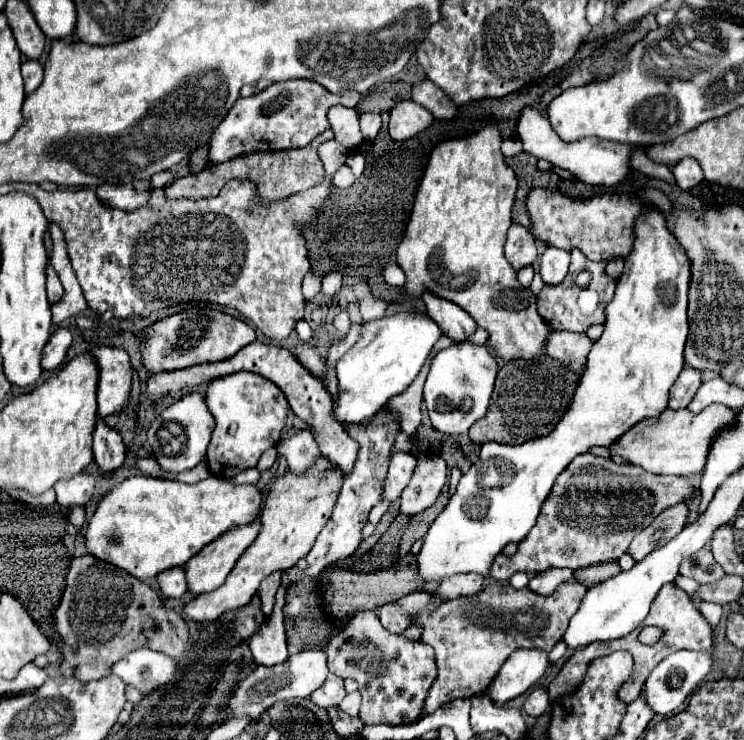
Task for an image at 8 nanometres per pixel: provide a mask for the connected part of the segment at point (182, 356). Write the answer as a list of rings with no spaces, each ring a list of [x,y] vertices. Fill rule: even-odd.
[[[186,308],[184,312],[166,316],[154,322],[150,328],[146,328],[140,342],[140,354],[144,368],[150,374],[158,374],[190,368],[196,364],[228,360],[238,350],[248,346],[254,338],[256,338],[254,330],[230,314],[212,308]]]

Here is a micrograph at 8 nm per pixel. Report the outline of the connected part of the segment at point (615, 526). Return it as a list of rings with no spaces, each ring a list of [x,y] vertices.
[[[580,454],[556,478],[552,492],[542,504],[540,516],[528,536],[518,544],[514,556],[498,554],[488,576],[466,572],[446,578],[432,602],[478,594],[486,578],[508,582],[514,572],[544,572],[550,568],[588,568],[592,564],[614,562],[630,546],[632,538],[644,530],[662,510],[674,502],[698,496],[700,488],[680,476],[656,476],[632,464],[614,464],[610,458]]]

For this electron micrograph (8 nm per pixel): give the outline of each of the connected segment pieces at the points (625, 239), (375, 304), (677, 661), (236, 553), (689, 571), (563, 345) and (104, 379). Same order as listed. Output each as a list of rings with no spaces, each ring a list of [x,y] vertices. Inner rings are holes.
[[[534,188],[528,196],[528,212],[532,218],[532,234],[546,244],[570,250],[580,248],[588,260],[608,260],[626,256],[632,248],[634,218],[642,212],[642,204],[630,194],[602,194],[590,200],[572,200],[564,192],[550,192]]]
[[[366,296],[364,300],[360,300],[360,314],[362,314],[364,322],[370,322],[370,320],[376,320],[376,318],[382,318],[386,306],[388,306],[386,300],[378,300],[374,296]]]
[[[678,650],[676,654],[670,654],[664,658],[648,676],[646,680],[646,694],[648,694],[648,704],[656,714],[668,716],[672,712],[680,712],[686,708],[688,694],[692,696],[708,678],[708,674],[714,668],[712,652],[694,652],[694,650]]]
[[[256,516],[252,522],[248,522],[244,526],[236,526],[232,530],[224,532],[222,538],[216,538],[208,546],[204,546],[204,550],[200,550],[200,554],[196,554],[196,558],[190,558],[188,564],[186,564],[188,592],[192,596],[196,596],[196,594],[202,594],[202,592],[212,592],[218,586],[222,586],[226,576],[228,576],[228,572],[234,568],[234,564],[238,562],[242,552],[256,540],[260,530],[262,530],[262,522],[260,522],[260,516]]]
[[[708,548],[698,550],[680,564],[680,574],[694,578],[698,584],[708,584],[724,577],[722,566],[714,560]]]
[[[552,330],[548,336],[546,352],[550,358],[560,360],[564,366],[568,366],[578,376],[582,376],[592,344],[594,344],[594,340],[590,340],[586,334]]]
[[[90,348],[88,354],[98,364],[98,412],[100,416],[108,416],[112,412],[120,412],[130,394],[132,384],[132,364],[128,354],[122,348]]]

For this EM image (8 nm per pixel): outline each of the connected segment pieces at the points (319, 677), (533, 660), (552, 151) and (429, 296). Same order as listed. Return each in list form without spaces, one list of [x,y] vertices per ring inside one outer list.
[[[302,650],[294,656],[288,656],[286,662],[276,664],[276,666],[258,666],[246,680],[242,680],[230,700],[226,702],[226,720],[234,716],[248,714],[252,720],[258,720],[260,714],[272,706],[276,700],[288,700],[288,698],[306,698],[310,696],[316,688],[324,684],[328,676],[328,666],[326,666],[326,654],[324,650]]]
[[[520,648],[500,668],[492,686],[488,686],[488,696],[496,704],[504,704],[520,694],[524,694],[530,686],[534,686],[544,670],[548,668],[548,652],[540,648]]]
[[[524,108],[522,116],[518,120],[516,132],[524,144],[524,152],[568,170],[580,182],[590,184],[590,186],[616,186],[622,180],[626,180],[630,174],[632,152],[636,148],[640,148],[640,146],[620,146],[618,142],[604,142],[600,138],[584,138],[574,144],[560,142],[560,138],[556,138],[556,134],[554,134],[552,126],[548,126],[546,114],[542,114],[538,108]]]
[[[428,290],[422,294],[422,300],[426,304],[428,314],[432,314],[436,322],[440,322],[440,328],[444,330],[444,334],[456,338],[458,342],[464,342],[476,330],[476,322],[472,320],[472,316],[460,310],[458,304],[448,302]]]

